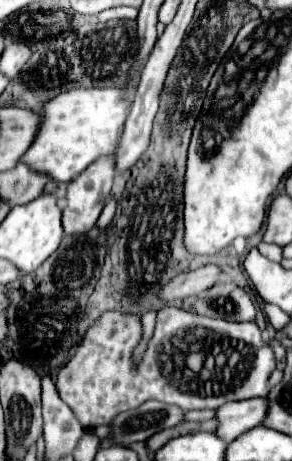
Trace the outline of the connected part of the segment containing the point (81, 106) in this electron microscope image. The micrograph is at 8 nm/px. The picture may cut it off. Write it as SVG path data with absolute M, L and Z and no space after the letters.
M77 88L55 96L45 104L41 132L21 162L37 172L45 170L57 182L71 182L73 176L81 174L97 158L111 156L117 150L131 104L133 98L123 88Z

